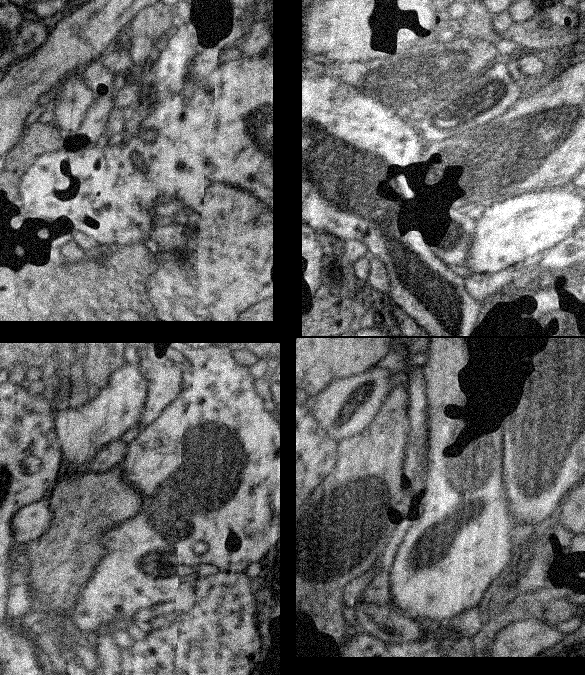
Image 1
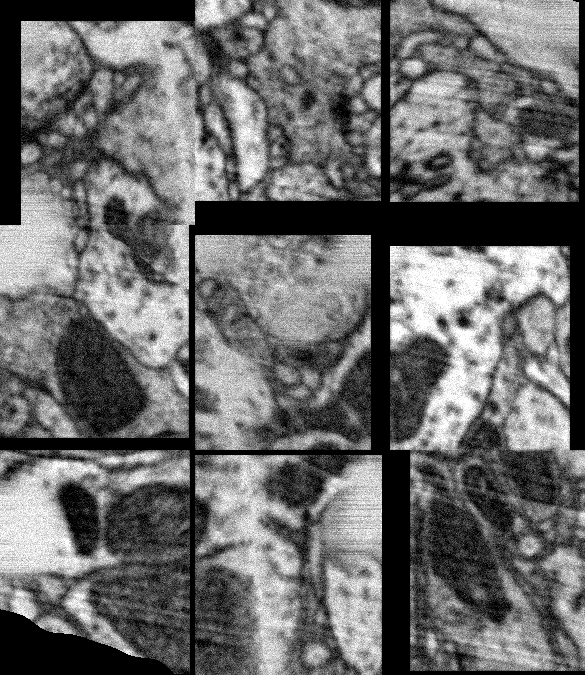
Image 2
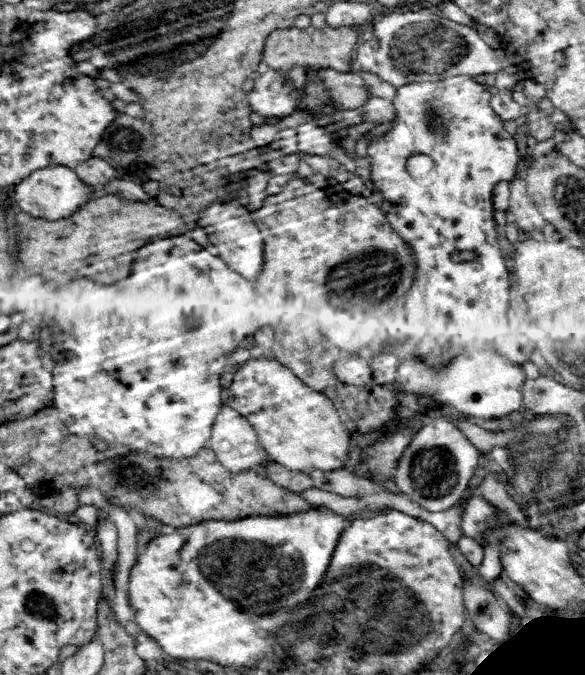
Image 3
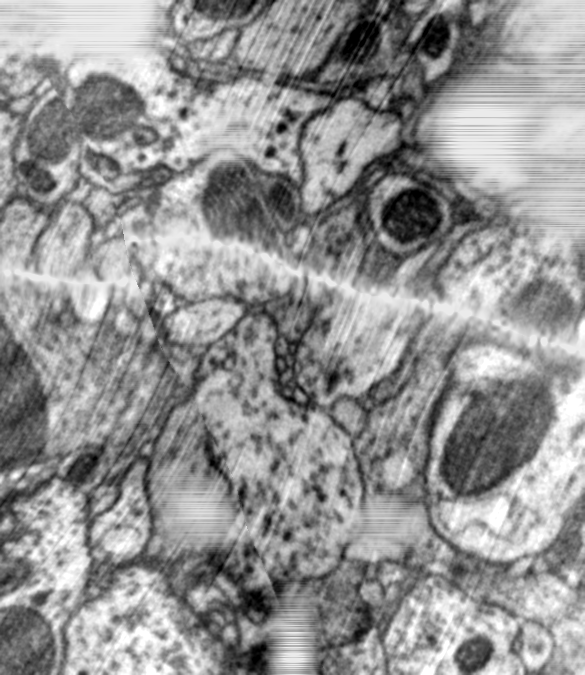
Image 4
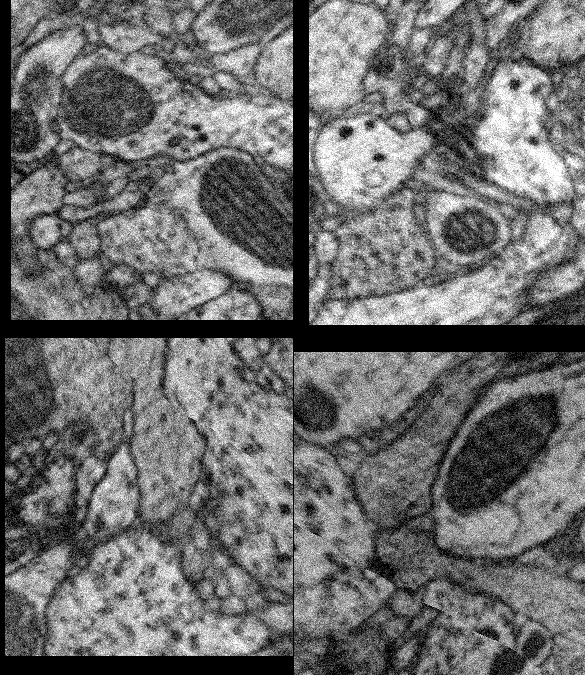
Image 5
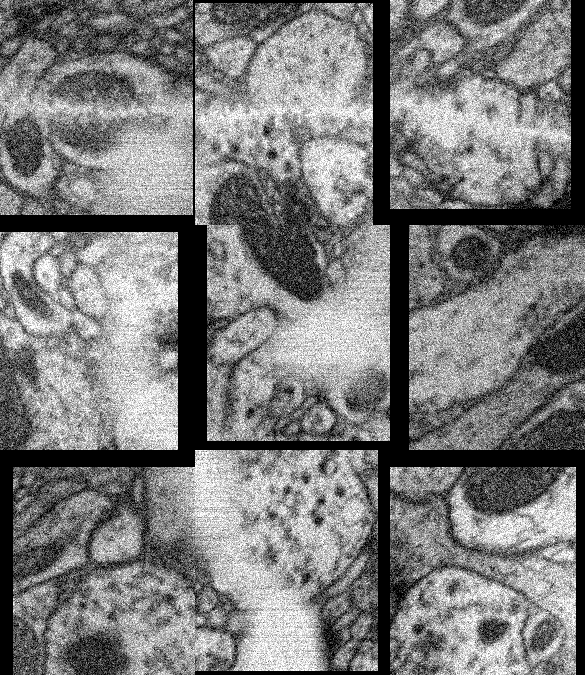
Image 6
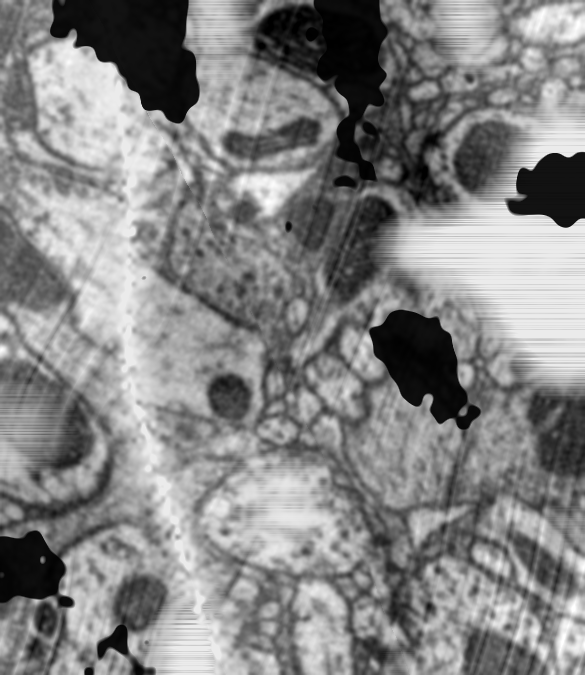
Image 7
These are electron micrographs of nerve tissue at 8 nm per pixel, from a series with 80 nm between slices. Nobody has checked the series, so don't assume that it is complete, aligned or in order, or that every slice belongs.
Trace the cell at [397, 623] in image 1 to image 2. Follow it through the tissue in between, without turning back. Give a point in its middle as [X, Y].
[15, 416]

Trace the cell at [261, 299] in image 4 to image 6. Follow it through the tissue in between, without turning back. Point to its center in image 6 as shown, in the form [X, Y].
[251, 243]

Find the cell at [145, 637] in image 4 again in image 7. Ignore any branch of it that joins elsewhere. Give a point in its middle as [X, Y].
[479, 669]

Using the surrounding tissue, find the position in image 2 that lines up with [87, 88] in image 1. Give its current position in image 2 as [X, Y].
[550, 137]

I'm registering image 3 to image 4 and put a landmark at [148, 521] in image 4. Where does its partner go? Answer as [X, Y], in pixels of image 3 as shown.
[70, 215]

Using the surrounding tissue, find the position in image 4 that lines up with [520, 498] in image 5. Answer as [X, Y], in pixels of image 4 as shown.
[524, 491]

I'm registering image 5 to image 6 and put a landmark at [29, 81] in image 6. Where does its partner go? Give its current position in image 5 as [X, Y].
[52, 63]

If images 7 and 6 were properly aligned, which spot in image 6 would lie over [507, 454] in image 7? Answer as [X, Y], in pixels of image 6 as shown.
[71, 435]

